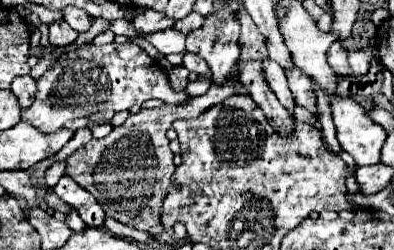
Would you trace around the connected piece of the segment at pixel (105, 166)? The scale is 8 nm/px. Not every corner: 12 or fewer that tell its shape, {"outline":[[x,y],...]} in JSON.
{"outline":[[233,95],[131,115],[65,159],[65,175],[147,231],[175,171],[167,129]]}

